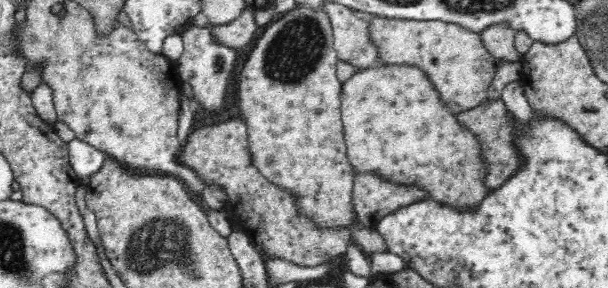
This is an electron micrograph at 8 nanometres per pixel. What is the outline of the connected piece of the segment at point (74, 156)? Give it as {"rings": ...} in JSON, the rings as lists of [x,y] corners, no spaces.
{"rings":[[[78,139],[68,143],[67,149],[69,150],[69,164],[82,183],[86,183],[89,174],[96,172],[105,159],[102,151]]]}

